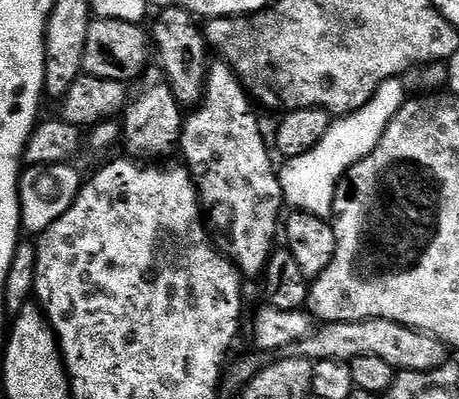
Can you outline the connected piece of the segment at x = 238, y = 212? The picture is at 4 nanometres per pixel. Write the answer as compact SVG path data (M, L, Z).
M226 60L216 61L207 70L207 91L202 104L184 119L181 152L183 148L186 167L195 177L214 231L227 239L226 255L244 277L262 277L277 248L275 235L281 232L279 211L285 208L283 191L277 164L271 161L268 137L263 137L259 116L251 105L252 97Z

